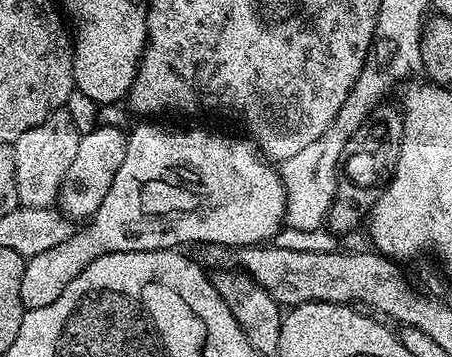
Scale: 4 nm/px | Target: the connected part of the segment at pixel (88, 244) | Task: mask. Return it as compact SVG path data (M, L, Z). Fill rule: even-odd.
M142 120L139 122L142 123L134 131L132 129L129 131L126 139L124 164L120 164L120 169L112 180L112 188L108 188L108 196L104 196L104 204L100 204L100 208L94 217L85 224L79 225L74 234L68 236L68 240L64 240L62 244L56 244L54 248L48 248L46 252L40 252L36 256L25 259L24 276L20 276L20 300L23 307L35 310L52 304L52 300L56 300L56 296L60 296L60 292L64 292L64 288L68 288L68 284L72 284L72 280L76 280L76 276L80 276L80 272L84 272L84 268L88 268L88 264L92 264L97 258L105 254L173 250L182 248L185 242L210 242L206 244L214 248L257 246L269 243L278 233L286 216L286 190L282 187L282 175L265 157L260 156L260 151L253 141L247 140L245 137L243 137L244 139L229 138L226 134L213 134L210 130L173 130L170 126L161 126L158 123L161 121L158 120Z

